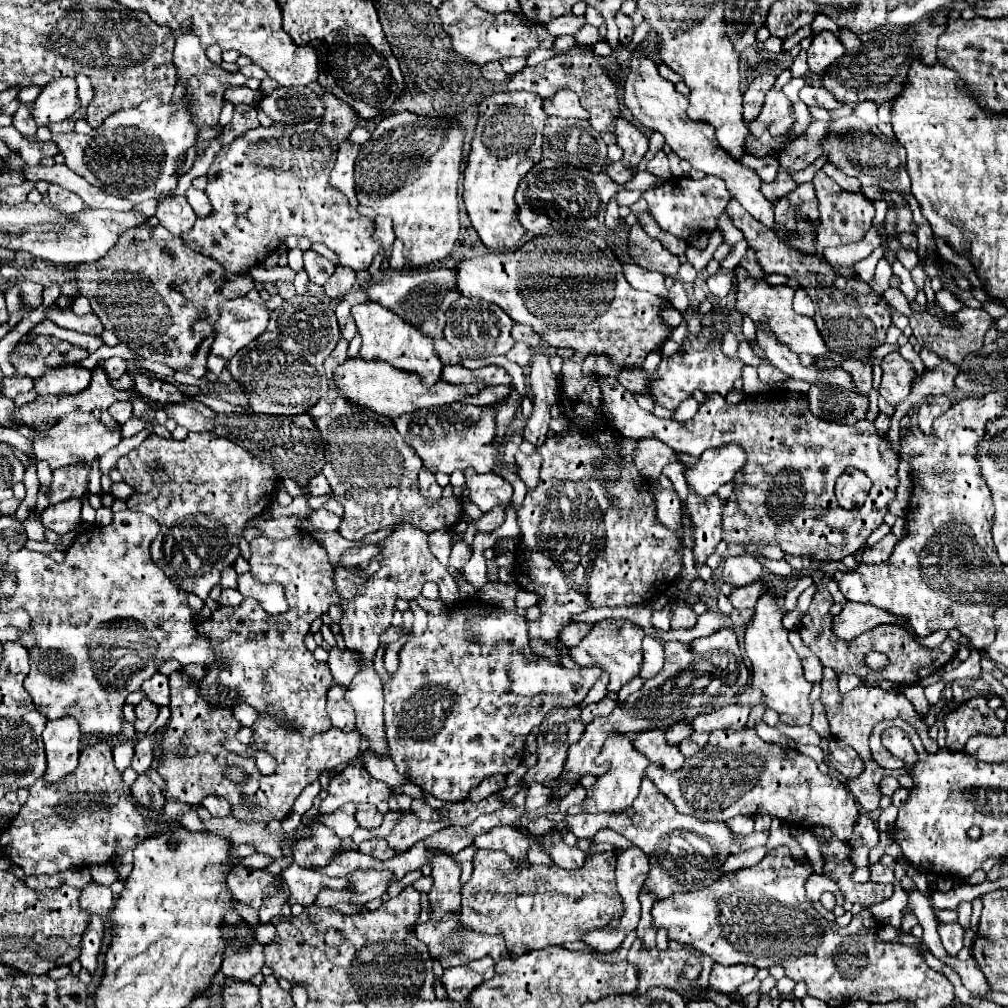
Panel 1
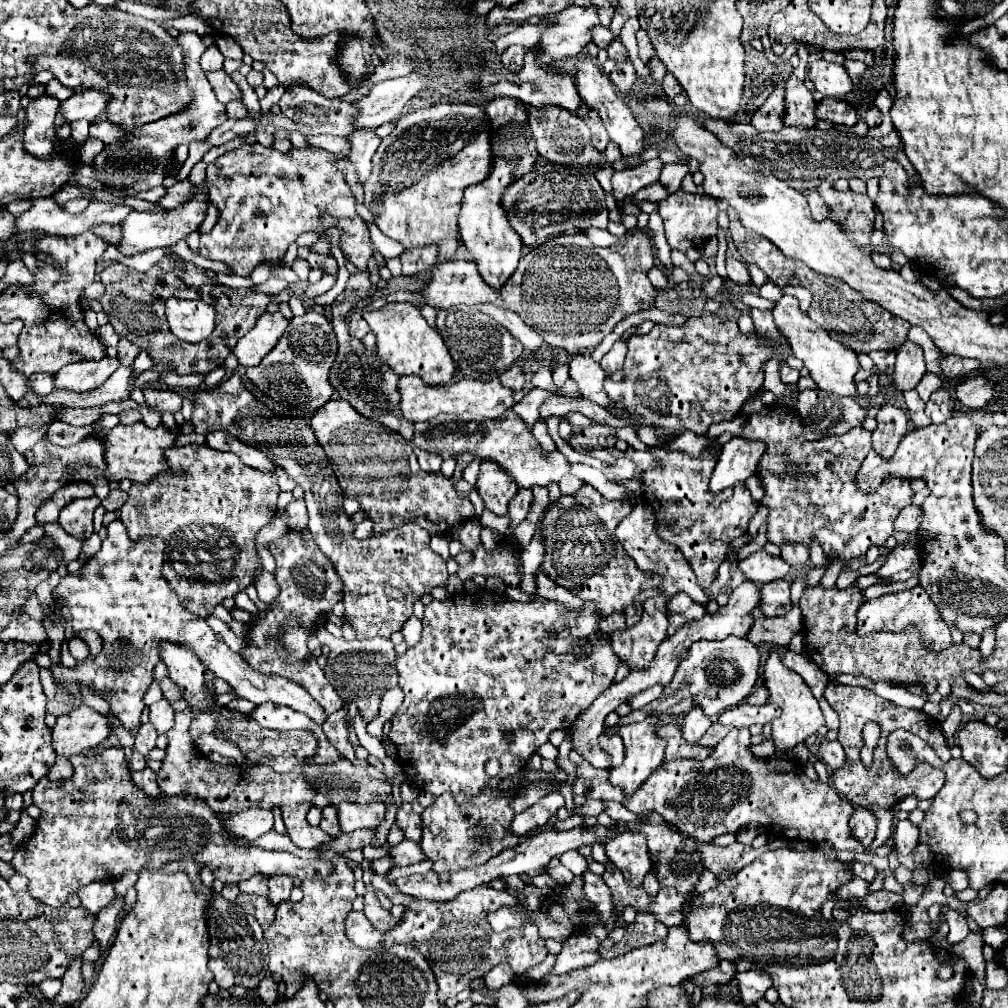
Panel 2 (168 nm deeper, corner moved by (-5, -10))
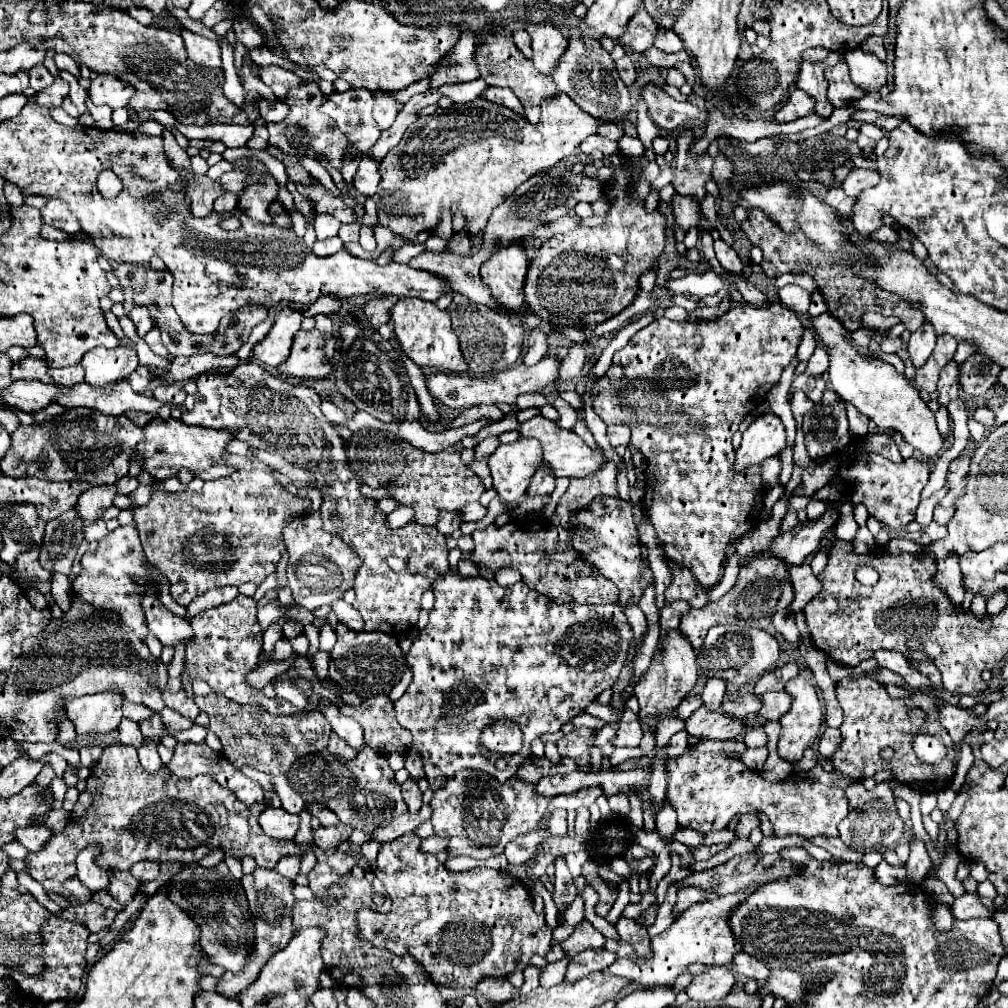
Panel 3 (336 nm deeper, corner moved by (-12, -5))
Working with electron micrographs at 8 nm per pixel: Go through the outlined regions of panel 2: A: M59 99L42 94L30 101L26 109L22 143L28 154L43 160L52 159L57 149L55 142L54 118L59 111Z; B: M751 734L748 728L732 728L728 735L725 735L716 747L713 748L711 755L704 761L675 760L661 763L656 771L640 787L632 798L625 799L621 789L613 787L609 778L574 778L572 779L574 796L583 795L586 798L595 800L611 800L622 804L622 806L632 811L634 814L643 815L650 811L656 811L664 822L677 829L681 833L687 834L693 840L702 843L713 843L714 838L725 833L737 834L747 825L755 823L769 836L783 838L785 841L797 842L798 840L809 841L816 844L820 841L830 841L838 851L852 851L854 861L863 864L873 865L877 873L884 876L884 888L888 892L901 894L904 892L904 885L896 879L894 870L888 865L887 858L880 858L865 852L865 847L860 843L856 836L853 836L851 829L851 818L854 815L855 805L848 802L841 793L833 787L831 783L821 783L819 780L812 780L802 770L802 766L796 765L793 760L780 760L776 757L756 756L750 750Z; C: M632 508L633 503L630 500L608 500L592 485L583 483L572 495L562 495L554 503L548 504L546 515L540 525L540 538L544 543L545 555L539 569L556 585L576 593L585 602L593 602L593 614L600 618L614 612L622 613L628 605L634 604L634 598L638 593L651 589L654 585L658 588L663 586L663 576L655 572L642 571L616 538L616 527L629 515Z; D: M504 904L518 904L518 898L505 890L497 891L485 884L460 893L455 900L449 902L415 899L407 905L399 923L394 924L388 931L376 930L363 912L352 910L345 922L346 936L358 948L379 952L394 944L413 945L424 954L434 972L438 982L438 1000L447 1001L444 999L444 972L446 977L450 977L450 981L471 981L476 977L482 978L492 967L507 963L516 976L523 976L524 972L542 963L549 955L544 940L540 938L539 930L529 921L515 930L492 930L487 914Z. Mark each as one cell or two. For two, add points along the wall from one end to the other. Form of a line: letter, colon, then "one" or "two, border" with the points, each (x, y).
A: one
B: one
C: one
D: one

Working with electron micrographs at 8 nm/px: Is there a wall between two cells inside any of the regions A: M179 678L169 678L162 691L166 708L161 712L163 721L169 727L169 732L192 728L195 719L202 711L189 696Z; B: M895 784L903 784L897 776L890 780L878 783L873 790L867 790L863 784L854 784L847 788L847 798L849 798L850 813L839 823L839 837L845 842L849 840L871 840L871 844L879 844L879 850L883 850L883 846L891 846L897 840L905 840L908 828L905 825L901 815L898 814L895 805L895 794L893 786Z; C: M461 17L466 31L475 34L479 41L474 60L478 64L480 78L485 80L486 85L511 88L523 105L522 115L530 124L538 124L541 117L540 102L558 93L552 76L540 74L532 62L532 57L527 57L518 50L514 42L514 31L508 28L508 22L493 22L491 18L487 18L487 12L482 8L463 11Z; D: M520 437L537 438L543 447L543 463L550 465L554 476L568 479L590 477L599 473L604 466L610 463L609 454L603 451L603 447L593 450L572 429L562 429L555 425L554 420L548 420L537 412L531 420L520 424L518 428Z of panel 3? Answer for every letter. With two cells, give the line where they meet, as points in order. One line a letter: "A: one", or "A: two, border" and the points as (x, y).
A: two, border (166, 707), (178, 711), (183, 716), (193, 720)
B: one
C: one
D: one

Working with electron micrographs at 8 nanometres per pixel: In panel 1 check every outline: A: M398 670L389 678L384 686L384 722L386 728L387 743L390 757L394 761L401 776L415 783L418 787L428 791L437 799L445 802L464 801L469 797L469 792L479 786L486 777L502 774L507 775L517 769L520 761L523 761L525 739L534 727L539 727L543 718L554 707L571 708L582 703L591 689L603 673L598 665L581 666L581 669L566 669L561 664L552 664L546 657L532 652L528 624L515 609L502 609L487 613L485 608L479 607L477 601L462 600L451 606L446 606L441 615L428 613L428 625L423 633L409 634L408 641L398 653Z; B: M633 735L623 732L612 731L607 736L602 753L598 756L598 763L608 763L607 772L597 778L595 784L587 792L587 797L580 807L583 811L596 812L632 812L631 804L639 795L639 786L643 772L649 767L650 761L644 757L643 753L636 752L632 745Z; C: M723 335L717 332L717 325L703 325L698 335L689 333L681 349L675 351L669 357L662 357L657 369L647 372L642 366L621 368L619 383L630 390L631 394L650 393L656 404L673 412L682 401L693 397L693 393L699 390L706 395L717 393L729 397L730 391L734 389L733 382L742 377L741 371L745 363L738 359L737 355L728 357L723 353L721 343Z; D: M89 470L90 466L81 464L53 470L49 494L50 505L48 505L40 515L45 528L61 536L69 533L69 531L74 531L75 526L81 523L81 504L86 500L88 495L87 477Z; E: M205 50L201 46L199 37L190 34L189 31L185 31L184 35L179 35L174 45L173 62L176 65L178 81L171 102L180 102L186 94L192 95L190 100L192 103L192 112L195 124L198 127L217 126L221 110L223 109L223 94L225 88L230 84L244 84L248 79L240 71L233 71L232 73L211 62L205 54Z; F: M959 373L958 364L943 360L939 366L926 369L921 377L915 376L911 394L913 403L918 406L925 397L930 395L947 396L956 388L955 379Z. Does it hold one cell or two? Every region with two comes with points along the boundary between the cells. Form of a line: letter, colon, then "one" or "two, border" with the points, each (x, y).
A: one
B: one
C: one
D: two, border (82, 501), (68, 499), (50, 504)
E: one
F: one

